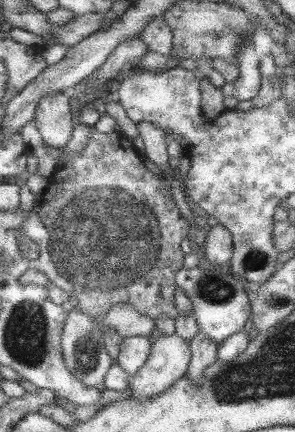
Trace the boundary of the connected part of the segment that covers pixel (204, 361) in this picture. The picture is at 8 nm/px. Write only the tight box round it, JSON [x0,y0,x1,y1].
[185,331,217,387]

